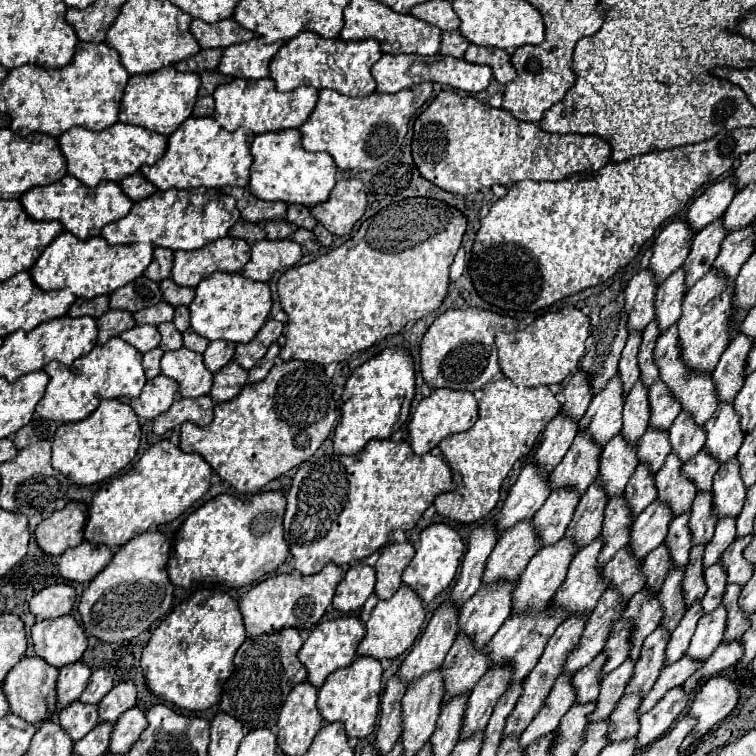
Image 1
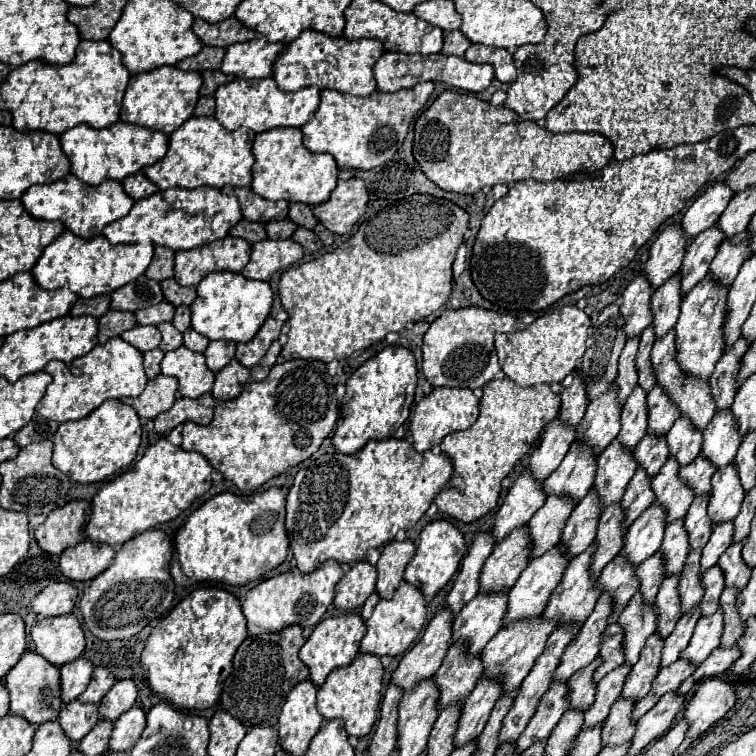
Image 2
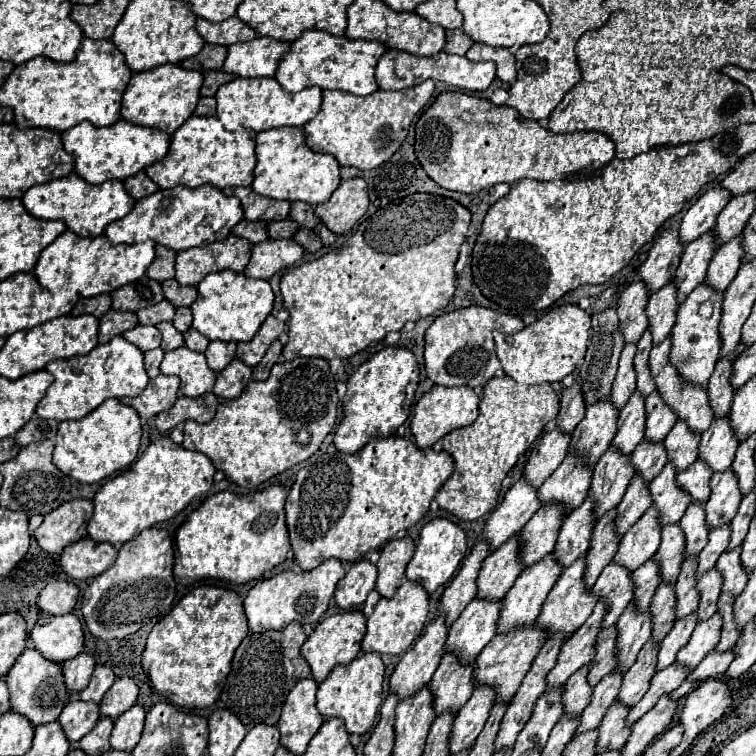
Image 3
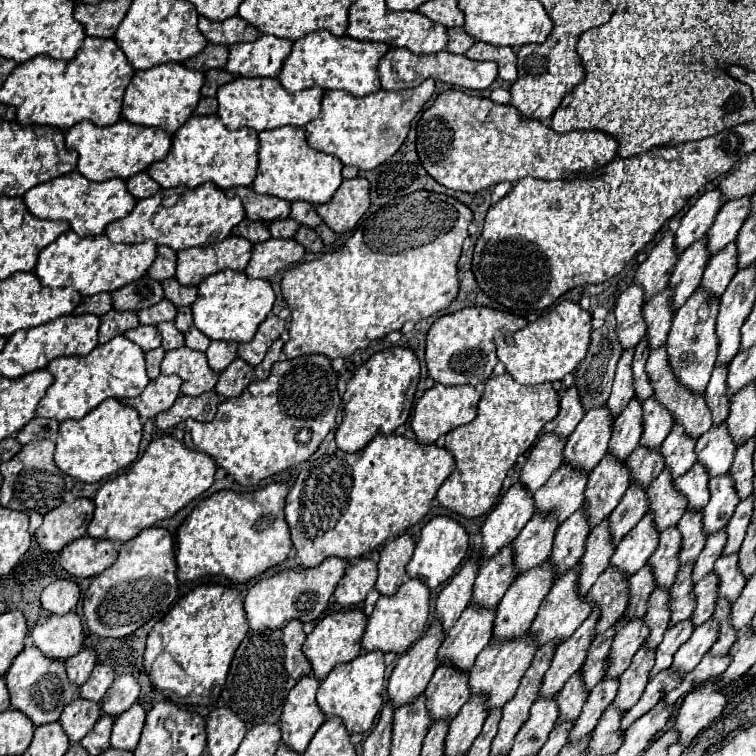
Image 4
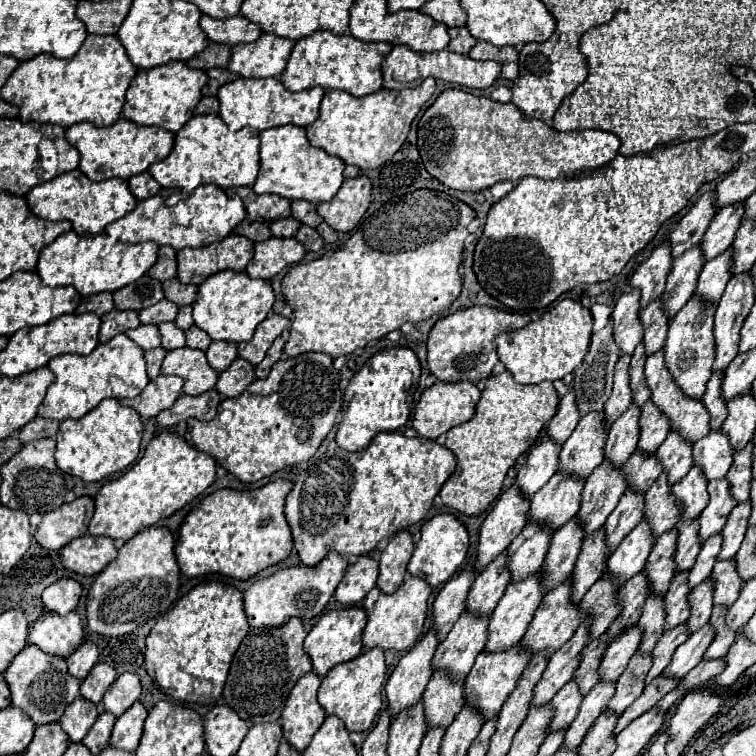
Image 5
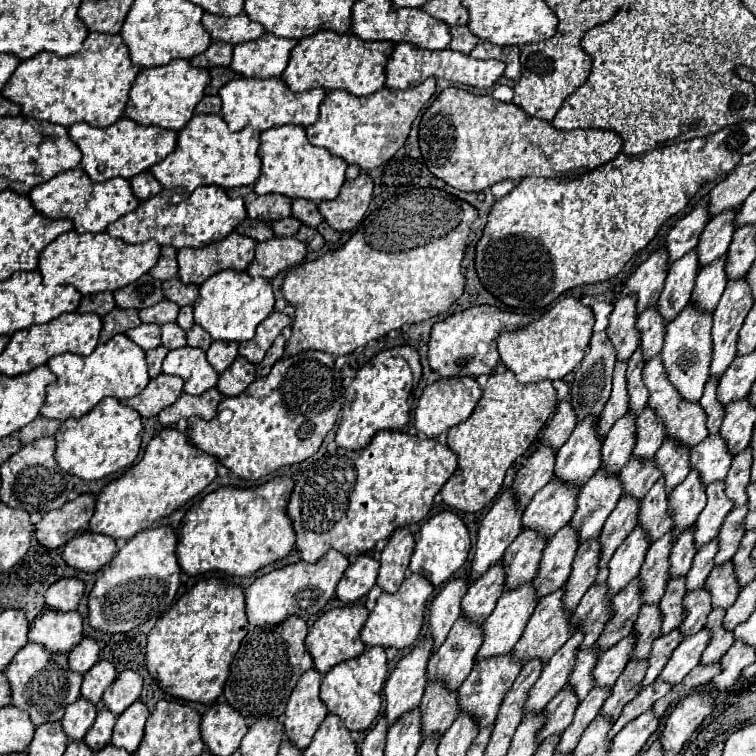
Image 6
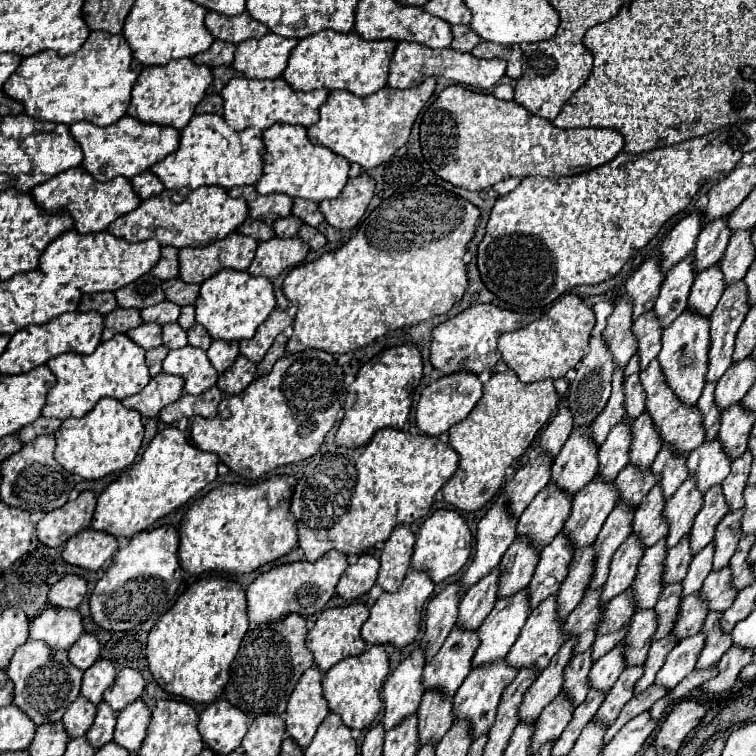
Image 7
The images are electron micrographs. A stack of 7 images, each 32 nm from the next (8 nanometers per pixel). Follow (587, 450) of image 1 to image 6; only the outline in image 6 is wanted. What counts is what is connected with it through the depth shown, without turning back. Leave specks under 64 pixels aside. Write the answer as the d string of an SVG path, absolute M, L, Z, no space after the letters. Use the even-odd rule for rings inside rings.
M554 476L530 500L524 510L522 526L552 538L564 524L568 524L572 512L576 512L576 492L580 492L580 488L564 488Z

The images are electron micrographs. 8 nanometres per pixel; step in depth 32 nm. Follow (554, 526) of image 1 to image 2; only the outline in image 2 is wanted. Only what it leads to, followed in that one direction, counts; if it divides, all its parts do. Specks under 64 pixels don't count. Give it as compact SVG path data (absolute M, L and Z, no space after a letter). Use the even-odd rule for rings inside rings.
M550 496L546 504L532 516L528 522L532 536L532 556L536 558L546 550L554 548L560 542L560 532L572 514L572 500L564 500L564 496Z

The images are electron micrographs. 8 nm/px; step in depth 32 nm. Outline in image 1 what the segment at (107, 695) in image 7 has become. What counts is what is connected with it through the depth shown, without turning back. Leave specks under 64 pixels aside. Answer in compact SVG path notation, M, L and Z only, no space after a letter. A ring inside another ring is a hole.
M122 682L116 684L108 696L104 696L104 700L98 704L98 714L102 722L116 724L116 720L132 706L136 706L136 688L132 682Z

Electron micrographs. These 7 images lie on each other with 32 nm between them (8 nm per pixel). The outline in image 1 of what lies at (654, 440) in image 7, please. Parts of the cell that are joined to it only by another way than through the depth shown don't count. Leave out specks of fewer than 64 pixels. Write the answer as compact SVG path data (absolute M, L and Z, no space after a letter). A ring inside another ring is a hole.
M660 380L650 386L650 408L650 426L662 430L668 430L676 414L680 414L680 402L672 396L672 392L668 392L666 384L660 384Z

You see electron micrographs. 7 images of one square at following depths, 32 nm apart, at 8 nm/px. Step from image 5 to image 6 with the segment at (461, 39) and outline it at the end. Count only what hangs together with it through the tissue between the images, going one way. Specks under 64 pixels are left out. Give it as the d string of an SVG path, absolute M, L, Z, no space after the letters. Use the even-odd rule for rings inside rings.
M452 26L450 36L452 36L452 42L448 44L448 48L462 54L468 54L478 42L478 38L468 30L468 26Z

